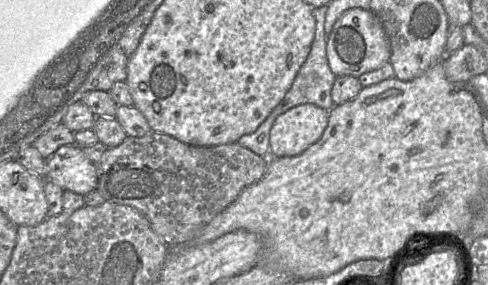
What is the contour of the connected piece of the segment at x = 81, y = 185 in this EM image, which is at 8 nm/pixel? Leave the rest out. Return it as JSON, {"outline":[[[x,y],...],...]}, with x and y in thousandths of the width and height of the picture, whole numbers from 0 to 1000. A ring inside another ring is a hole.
{"outline":[[[156,505],[125,512],[94,565],[96,614],[92,632],[109,639],[129,667],[172,688],[199,660],[197,579]]]}

